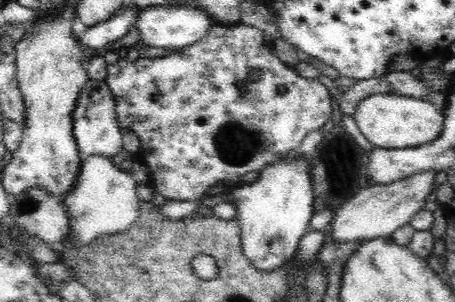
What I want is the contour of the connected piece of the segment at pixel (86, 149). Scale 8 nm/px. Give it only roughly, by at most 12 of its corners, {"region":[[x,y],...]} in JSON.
{"region":[[89,79],[73,110],[80,159],[122,148],[114,97]]}

